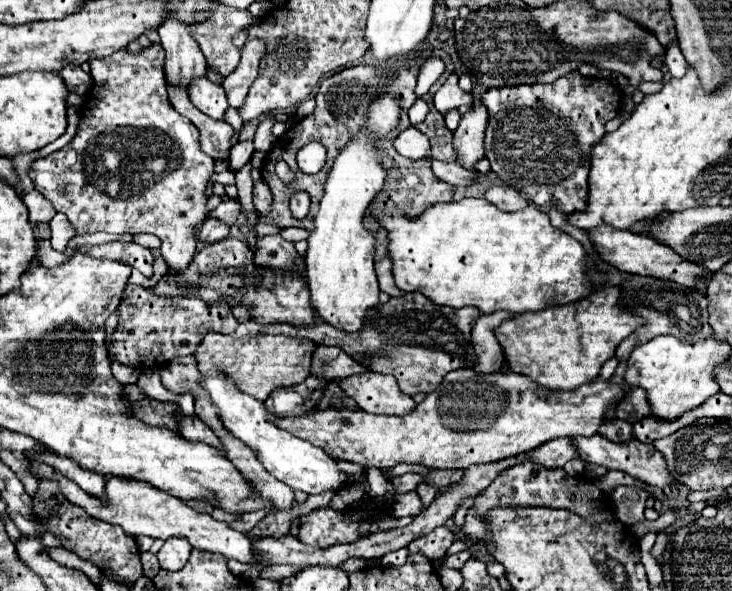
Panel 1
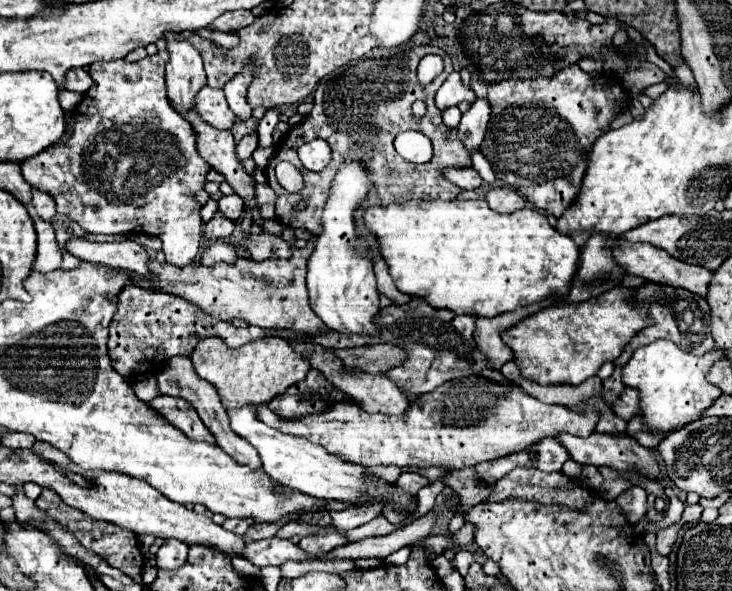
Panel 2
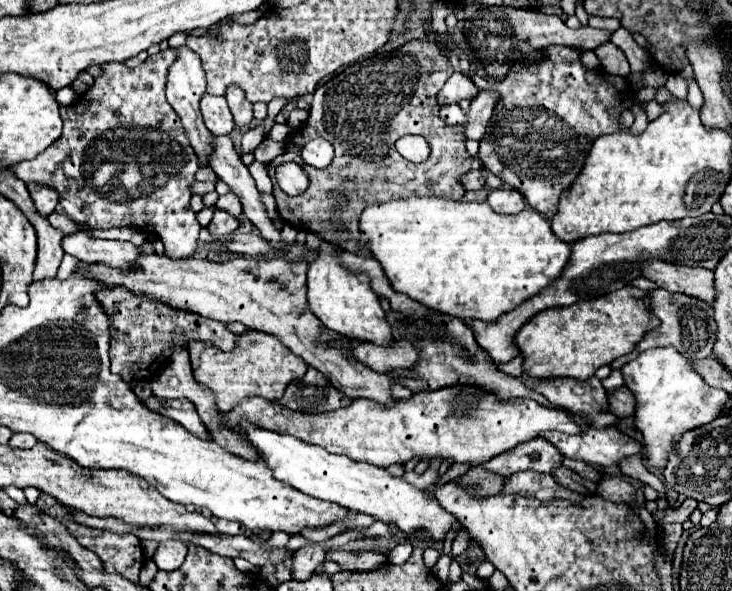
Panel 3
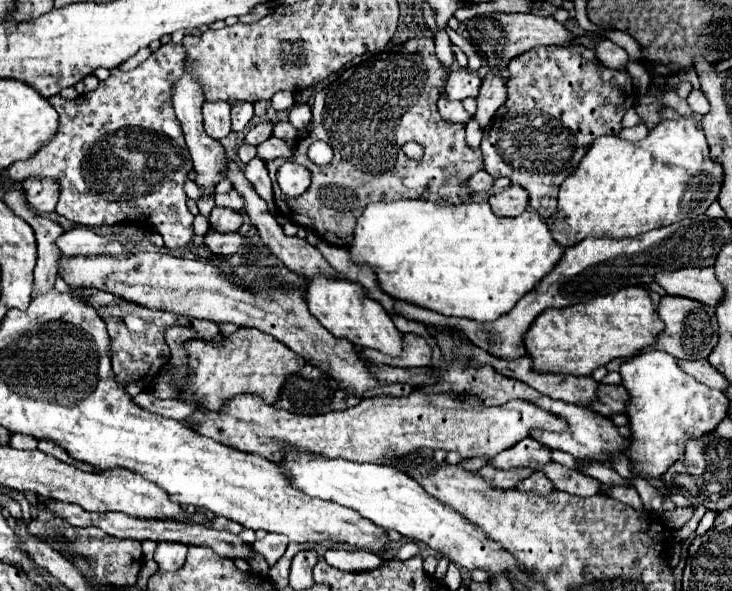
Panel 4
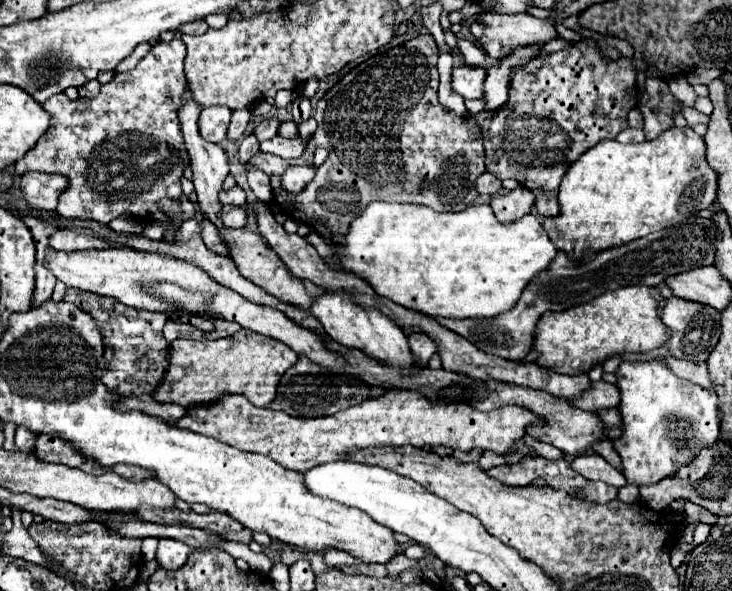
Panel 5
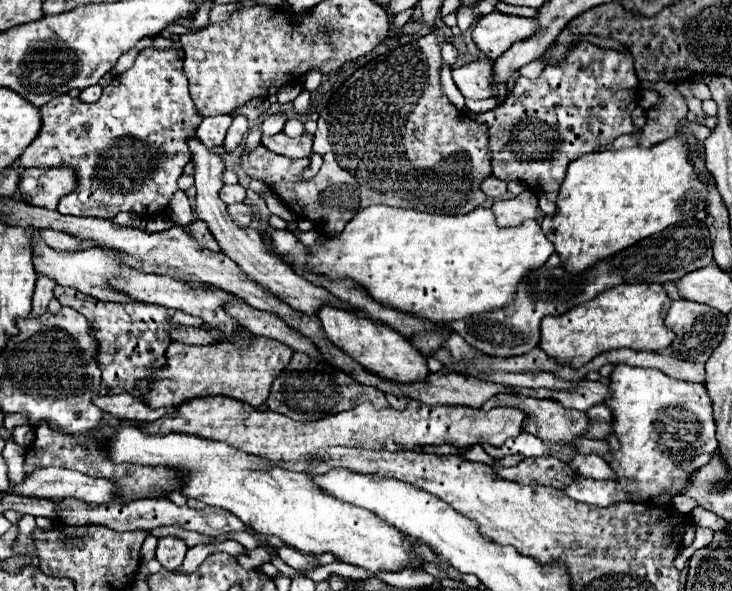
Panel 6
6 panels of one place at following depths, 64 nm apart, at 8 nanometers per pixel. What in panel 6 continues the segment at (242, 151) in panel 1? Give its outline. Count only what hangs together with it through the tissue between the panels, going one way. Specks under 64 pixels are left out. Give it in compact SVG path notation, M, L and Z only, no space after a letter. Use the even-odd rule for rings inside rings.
M272 114L262 122L262 132L264 134L278 134L278 132L282 132L286 120L288 120L286 114Z

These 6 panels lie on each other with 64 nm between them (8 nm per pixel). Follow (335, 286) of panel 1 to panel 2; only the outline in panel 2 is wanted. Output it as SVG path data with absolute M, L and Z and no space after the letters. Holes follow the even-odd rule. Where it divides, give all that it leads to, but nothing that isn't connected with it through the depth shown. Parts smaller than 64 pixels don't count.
M350 162L340 168L332 182L332 190L322 212L324 234L316 238L316 248L308 260L306 282L310 294L310 308L330 330L342 334L378 334L374 320L380 312L380 302L376 292L376 278L372 272L372 260L366 258L362 238L354 234L354 210L364 200L368 190L368 170L362 162Z

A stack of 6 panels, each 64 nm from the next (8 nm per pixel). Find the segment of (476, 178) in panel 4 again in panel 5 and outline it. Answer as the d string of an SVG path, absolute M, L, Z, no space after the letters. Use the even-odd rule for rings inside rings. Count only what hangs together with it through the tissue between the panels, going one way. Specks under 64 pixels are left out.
M484 172L484 174L478 178L478 192L480 192L480 194L490 194L490 196L494 196L494 194L498 194L500 190L502 190L502 182L500 182L494 174Z

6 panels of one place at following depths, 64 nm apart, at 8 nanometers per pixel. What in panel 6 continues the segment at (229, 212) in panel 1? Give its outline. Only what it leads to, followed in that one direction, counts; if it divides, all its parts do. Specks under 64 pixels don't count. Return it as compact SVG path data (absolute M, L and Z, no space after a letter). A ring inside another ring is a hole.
M240 184L234 186L222 186L220 190L220 198L224 204L232 204L232 202L244 202L246 198L246 190Z

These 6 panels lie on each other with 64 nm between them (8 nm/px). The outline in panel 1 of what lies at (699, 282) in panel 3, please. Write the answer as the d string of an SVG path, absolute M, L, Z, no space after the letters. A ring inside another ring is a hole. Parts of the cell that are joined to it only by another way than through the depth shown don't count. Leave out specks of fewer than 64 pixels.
M600 226L588 232L590 240L594 244L594 248L598 250L600 258L608 264L612 264L614 268L618 268L620 272L628 272L628 274L640 274L640 276L654 276L660 280L670 280L676 282L680 286L686 288L694 288L696 290L696 282L700 278L706 278L706 270L698 264L686 262L682 260L674 250L670 250L668 246L652 240L652 238L644 238L640 234L632 234L630 230L616 230L610 226Z

